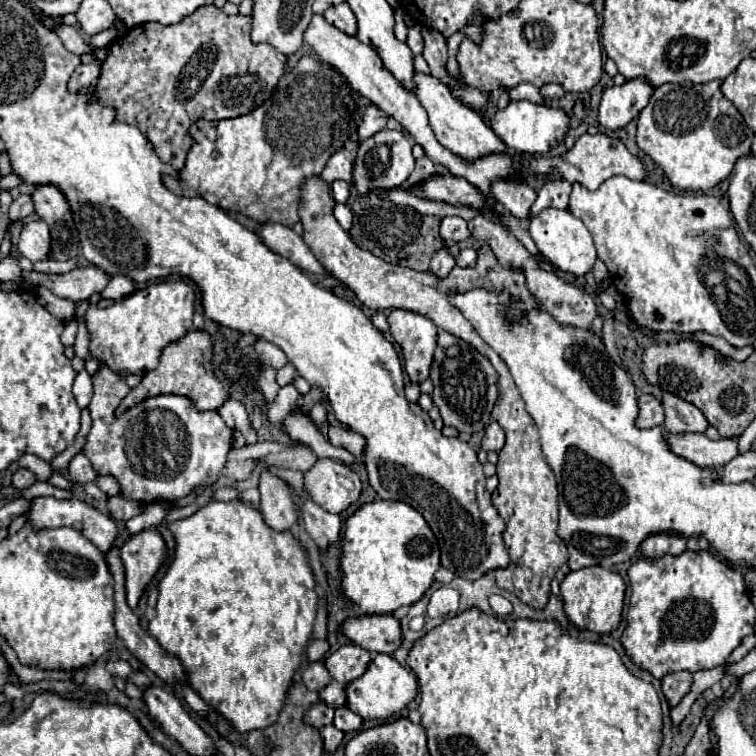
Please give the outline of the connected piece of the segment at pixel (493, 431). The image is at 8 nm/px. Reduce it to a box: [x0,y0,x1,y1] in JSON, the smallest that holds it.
[482,421,504,451]

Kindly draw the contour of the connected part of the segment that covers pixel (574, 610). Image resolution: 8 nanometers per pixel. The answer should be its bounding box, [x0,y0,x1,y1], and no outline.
[560,567,624,635]

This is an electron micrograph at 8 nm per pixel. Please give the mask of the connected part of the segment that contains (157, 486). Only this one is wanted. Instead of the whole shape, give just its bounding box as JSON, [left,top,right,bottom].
[82,365,232,503]

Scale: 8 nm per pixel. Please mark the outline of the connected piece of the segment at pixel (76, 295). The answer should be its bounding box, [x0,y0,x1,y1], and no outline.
[26,265,112,303]

